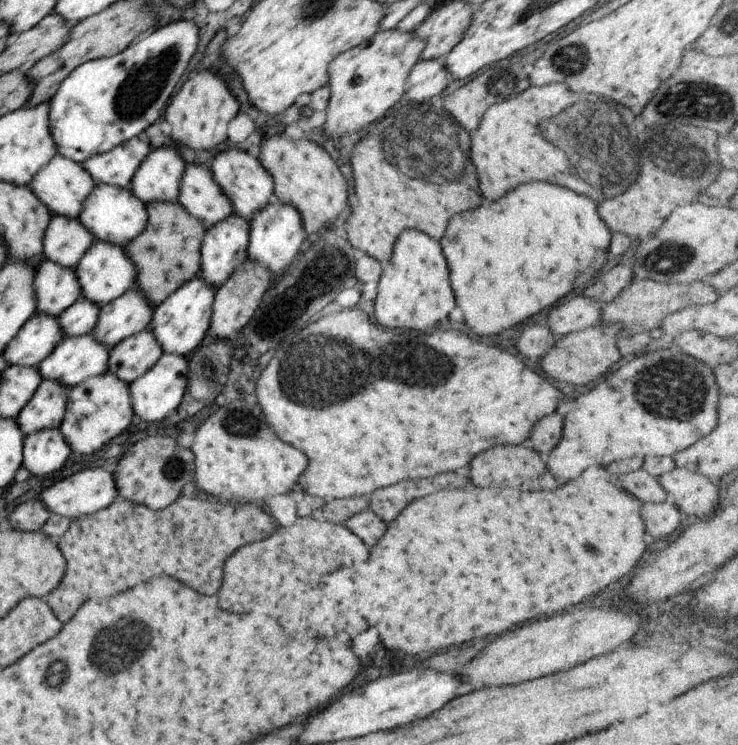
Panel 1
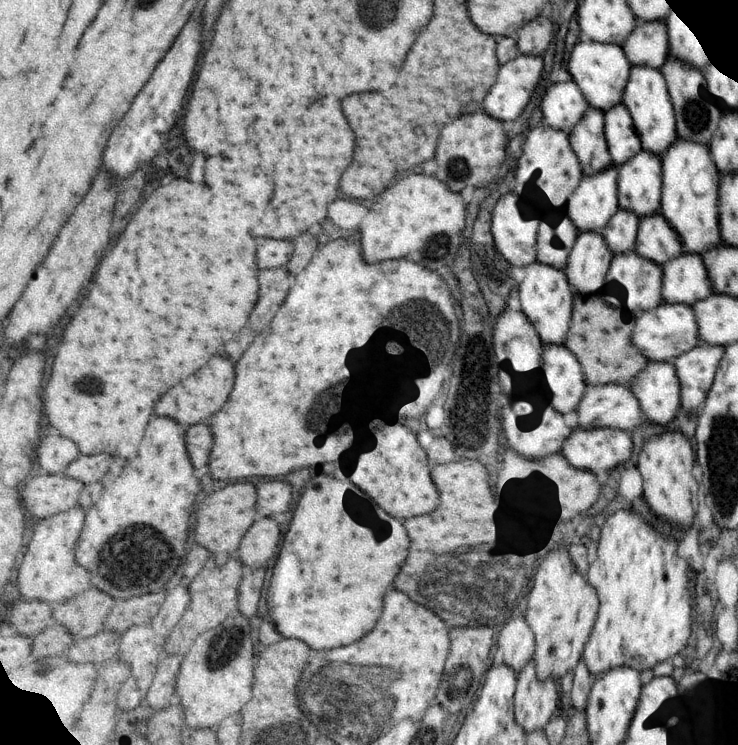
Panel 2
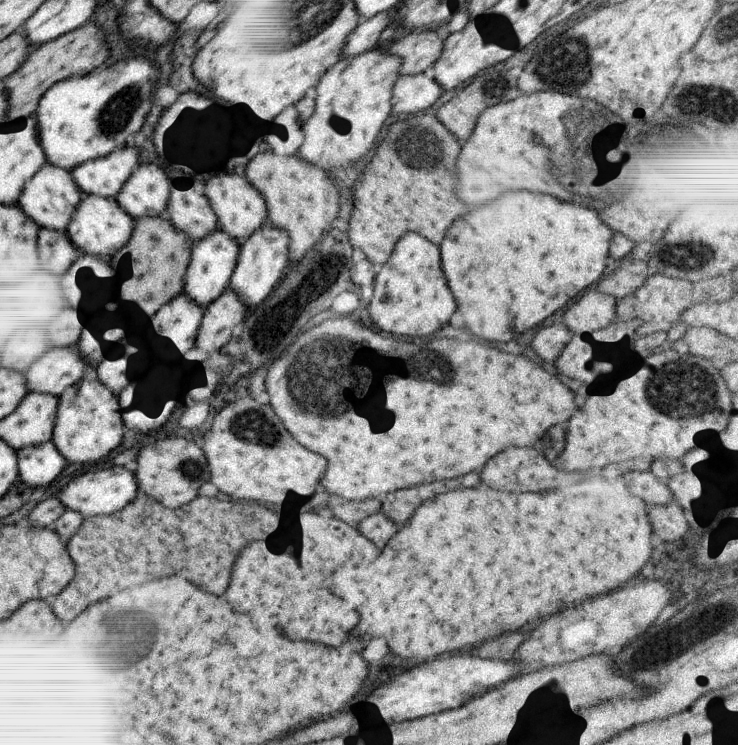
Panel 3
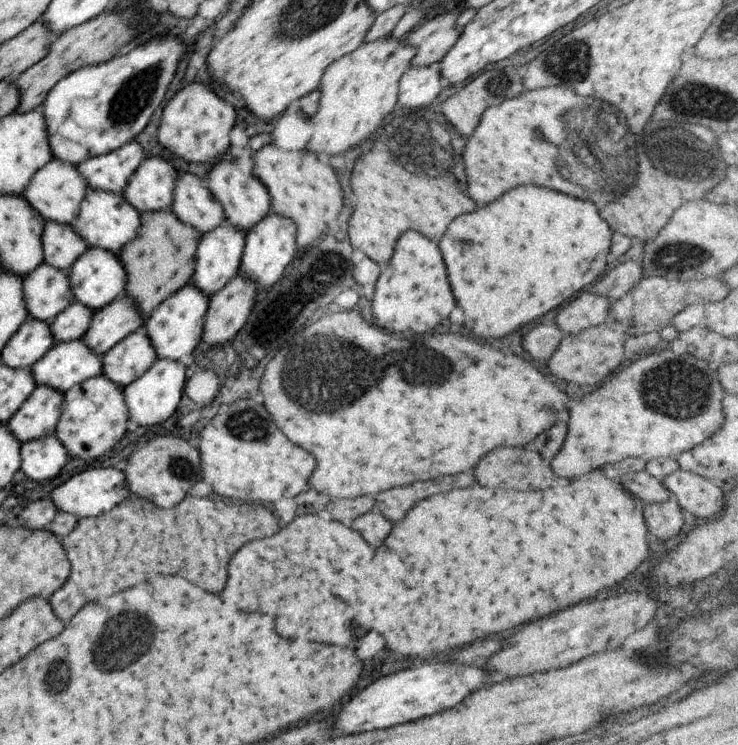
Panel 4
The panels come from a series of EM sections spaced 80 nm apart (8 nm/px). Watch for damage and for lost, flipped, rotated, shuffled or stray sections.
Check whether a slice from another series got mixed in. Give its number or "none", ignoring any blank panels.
none

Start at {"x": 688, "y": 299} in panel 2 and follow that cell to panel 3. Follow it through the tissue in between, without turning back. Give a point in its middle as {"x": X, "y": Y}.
{"x": 57, "y": 253}

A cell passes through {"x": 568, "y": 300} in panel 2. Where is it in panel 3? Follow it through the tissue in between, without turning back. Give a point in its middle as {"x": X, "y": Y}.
{"x": 172, "y": 331}

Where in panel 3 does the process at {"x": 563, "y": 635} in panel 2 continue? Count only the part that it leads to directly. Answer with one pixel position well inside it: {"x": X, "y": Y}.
{"x": 354, "y": 98}

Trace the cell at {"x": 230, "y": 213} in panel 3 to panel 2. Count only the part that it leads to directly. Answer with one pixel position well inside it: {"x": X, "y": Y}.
{"x": 606, "y": 449}

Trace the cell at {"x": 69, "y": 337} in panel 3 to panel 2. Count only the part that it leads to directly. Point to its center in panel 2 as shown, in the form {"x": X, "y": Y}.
{"x": 619, "y": 233}

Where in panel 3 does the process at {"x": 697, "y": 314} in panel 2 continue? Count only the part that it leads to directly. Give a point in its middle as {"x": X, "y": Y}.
{"x": 51, "y": 198}

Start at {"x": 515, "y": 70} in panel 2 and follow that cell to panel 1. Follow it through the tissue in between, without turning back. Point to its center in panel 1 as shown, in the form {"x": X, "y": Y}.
{"x": 87, "y": 491}

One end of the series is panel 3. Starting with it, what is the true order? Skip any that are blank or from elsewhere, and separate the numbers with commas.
3, 4, 1, 2

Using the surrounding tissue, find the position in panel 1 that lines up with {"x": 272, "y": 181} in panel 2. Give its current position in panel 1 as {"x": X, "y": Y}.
{"x": 316, "y": 581}

